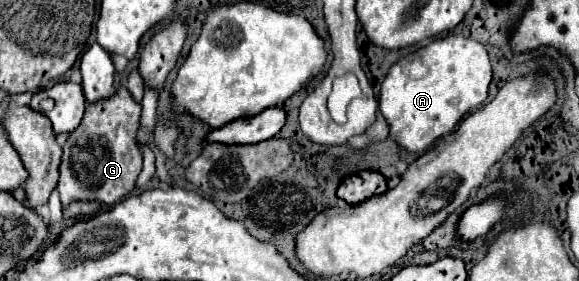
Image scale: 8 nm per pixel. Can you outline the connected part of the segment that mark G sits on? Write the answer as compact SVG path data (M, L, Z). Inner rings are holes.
M119 86L113 96L87 106L79 128L75 128L63 144L57 184L63 206L71 204L73 200L99 200L113 206L133 192L143 162L135 140L139 116L141 104L133 100L125 86Z

